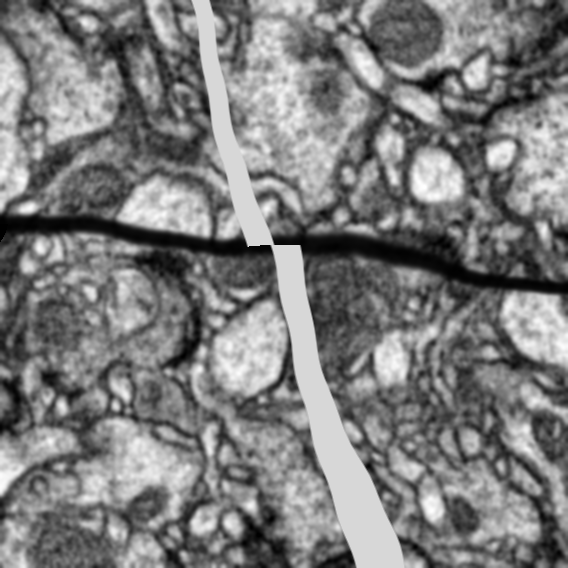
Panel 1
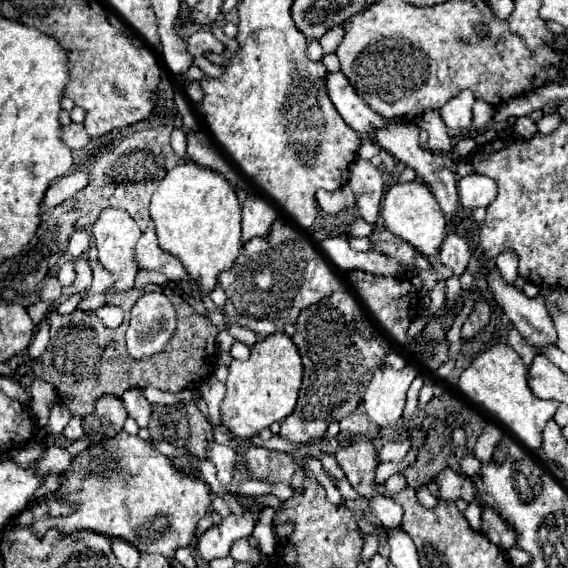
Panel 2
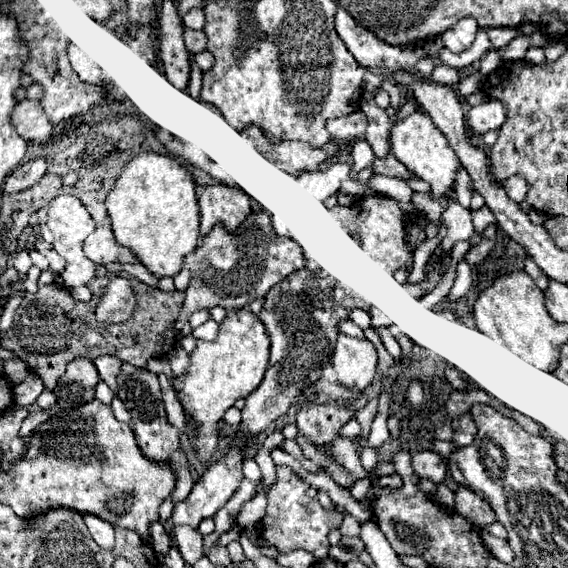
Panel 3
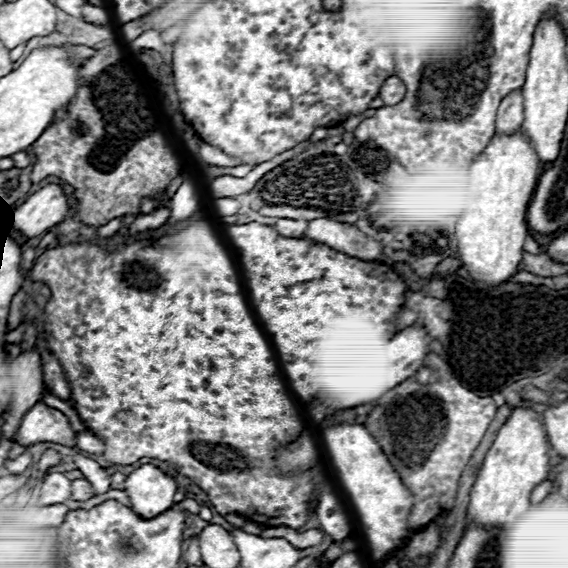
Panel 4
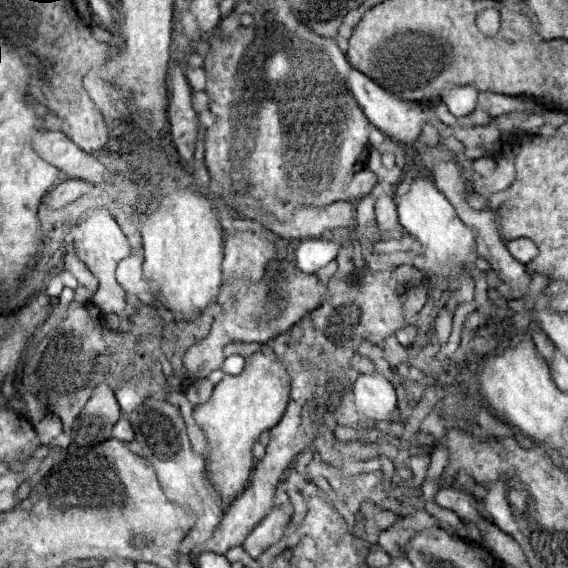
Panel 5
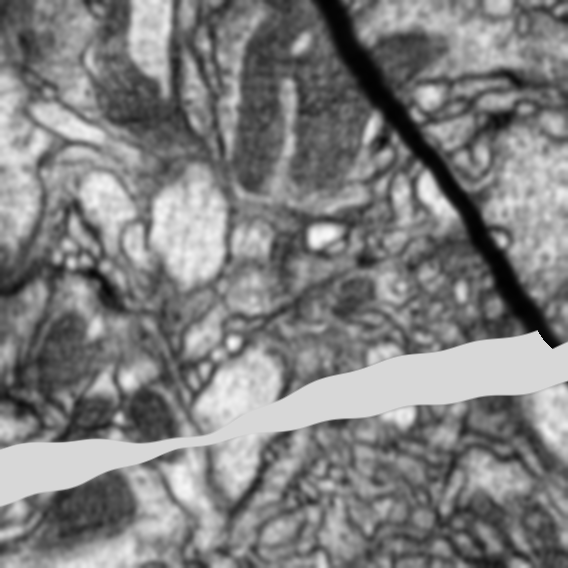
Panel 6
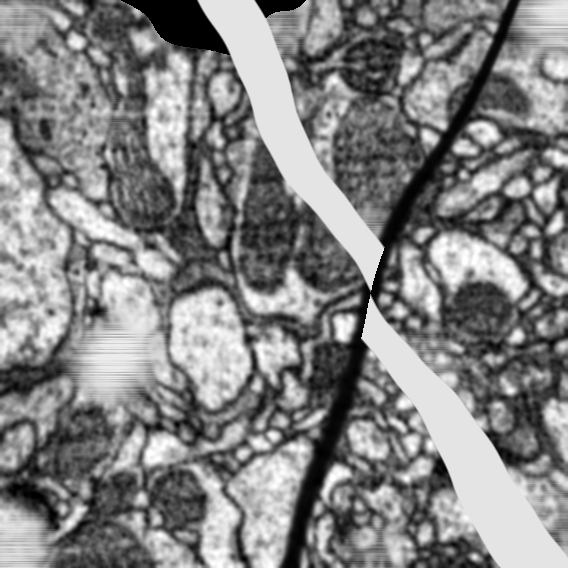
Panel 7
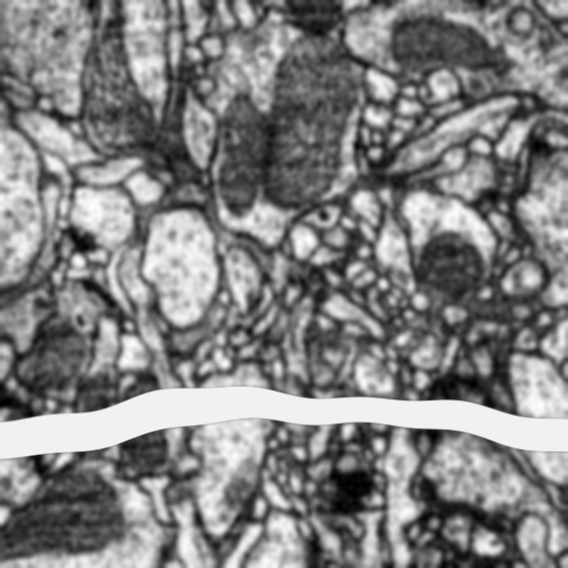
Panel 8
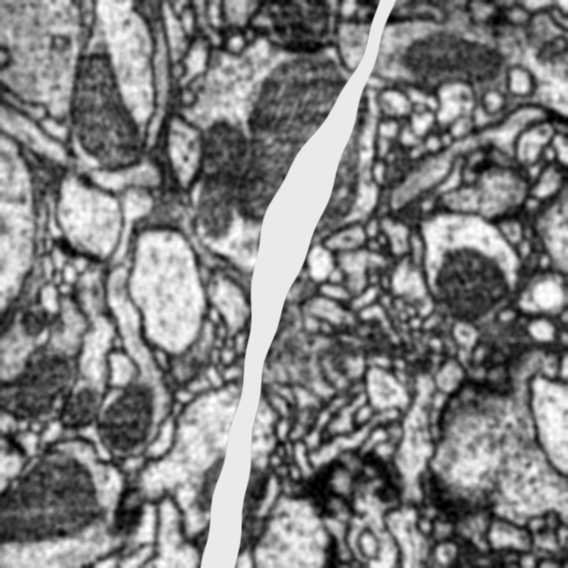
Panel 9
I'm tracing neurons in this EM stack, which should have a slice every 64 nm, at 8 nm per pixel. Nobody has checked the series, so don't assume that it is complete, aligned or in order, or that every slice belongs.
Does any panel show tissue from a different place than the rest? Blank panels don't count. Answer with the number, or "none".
4

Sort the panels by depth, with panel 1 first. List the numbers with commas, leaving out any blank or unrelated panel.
1, 2, 3, 5, 6, 7, 8, 9

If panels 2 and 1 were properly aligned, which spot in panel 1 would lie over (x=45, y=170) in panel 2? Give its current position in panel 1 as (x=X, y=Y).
(x=3, y=192)

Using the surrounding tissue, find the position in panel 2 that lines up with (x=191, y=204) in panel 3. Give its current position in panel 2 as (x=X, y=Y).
(x=231, y=223)

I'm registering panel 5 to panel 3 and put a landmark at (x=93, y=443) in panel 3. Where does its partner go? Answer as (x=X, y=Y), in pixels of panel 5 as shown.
(x=114, y=480)

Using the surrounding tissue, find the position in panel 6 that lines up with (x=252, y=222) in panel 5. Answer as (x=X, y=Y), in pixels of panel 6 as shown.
(x=265, y=196)

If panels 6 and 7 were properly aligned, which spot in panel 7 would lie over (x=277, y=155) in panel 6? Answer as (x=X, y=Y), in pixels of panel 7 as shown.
(x=289, y=247)

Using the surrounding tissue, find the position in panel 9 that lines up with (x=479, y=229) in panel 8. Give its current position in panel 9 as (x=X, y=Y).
(x=495, y=243)

